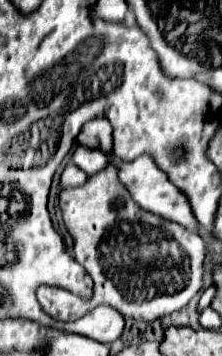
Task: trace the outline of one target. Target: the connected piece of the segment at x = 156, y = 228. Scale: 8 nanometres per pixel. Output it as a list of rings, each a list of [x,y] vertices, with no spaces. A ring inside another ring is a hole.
[[[114,165],[88,177],[80,187],[64,189],[60,193],[60,209],[66,229],[74,239],[74,259],[92,277],[94,287],[92,297],[82,299],[56,285],[40,285],[38,301],[50,317],[76,321],[86,311],[110,303],[126,317],[156,321],[162,315],[180,311],[202,289],[204,239],[134,203],[130,193],[120,185]]]

